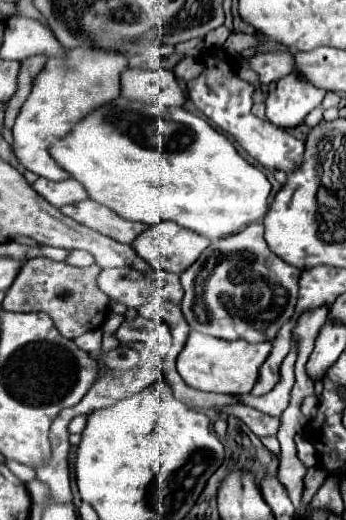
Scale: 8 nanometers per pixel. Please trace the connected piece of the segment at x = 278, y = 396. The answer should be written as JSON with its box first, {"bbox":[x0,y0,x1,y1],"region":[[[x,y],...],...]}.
{"bbox":[235,344,297,417],"region":[[[293,344],[291,353],[285,357],[285,361],[281,365],[281,379],[279,379],[279,383],[265,397],[249,397],[249,395],[247,395],[247,399],[245,399],[245,395],[235,395],[235,397],[239,397],[239,401],[243,405],[255,407],[257,411],[261,411],[265,415],[281,417],[283,409],[289,405],[291,387],[293,387],[293,381],[295,381],[295,377],[293,377],[293,365],[295,365],[296,359],[297,345]]]}

